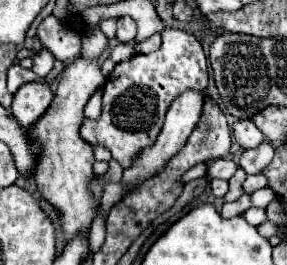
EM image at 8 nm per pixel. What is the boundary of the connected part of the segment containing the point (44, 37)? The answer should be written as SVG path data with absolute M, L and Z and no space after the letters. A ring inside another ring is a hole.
M49 16L47 20L43 20L43 24L37 30L37 36L43 48L55 56L55 60L69 64L81 54L81 40L79 40L77 30L67 28L55 16Z

